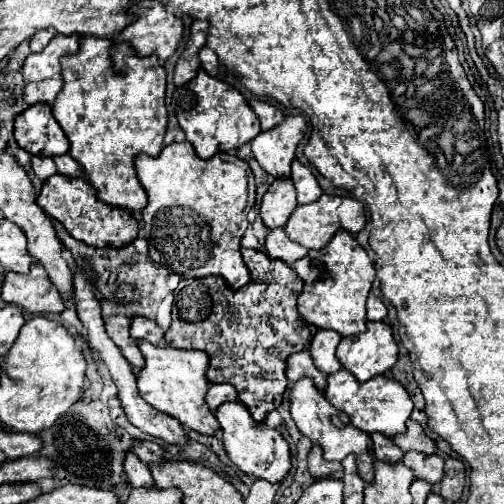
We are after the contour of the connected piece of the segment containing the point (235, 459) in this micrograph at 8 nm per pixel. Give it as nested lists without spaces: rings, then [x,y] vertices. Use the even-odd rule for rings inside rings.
[[[210,383],[204,399],[206,399],[210,411],[216,411],[216,419],[224,433],[224,437],[222,437],[224,449],[226,449],[226,455],[230,457],[230,461],[234,465],[238,465],[246,475],[254,475],[258,479],[278,483],[290,469],[290,449],[288,449],[288,443],[284,441],[284,437],[276,429],[268,429],[264,423],[256,423],[250,417],[248,407],[238,401],[236,389],[232,385]]]

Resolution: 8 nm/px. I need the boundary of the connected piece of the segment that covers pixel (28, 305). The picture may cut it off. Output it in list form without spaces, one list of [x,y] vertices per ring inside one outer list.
[[[32,263],[30,273],[6,273],[2,285],[2,299],[10,305],[18,305],[28,313],[62,313],[66,309],[58,289],[50,283],[46,269]]]

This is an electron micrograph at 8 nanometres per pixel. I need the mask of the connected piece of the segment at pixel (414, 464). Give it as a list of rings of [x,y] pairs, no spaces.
[[[408,451],[404,453],[402,463],[414,471],[416,479],[422,479],[430,485],[436,485],[444,475],[444,459],[438,455],[424,455],[418,451]]]

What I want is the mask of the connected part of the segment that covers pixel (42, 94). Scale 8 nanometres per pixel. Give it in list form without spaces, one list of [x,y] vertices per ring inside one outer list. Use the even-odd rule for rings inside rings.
[[[52,77],[52,79],[44,79],[38,83],[28,83],[24,87],[24,101],[28,105],[36,105],[36,103],[48,103],[52,105],[56,95],[62,89],[62,79],[60,77]]]

